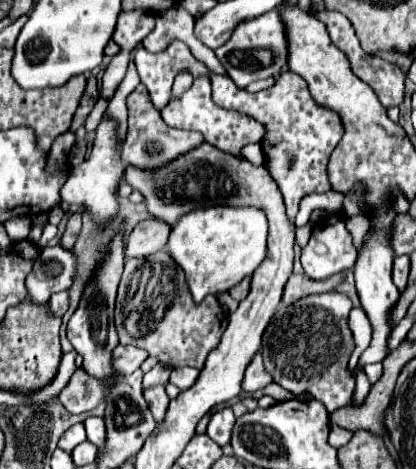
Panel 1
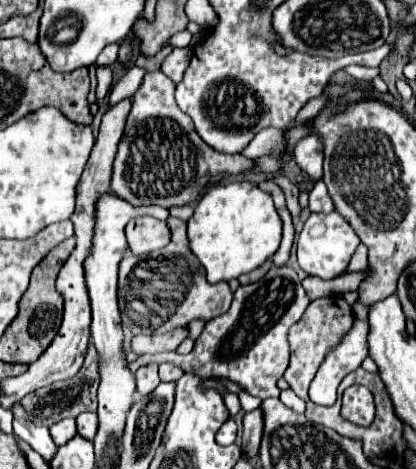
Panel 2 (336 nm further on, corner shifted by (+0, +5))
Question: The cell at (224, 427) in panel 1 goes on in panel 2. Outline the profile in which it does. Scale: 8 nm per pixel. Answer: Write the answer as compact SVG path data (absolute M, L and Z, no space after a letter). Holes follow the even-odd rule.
M229 418L217 432L217 444L221 446L229 446L235 442L235 436L237 436L237 426L233 422L233 418Z

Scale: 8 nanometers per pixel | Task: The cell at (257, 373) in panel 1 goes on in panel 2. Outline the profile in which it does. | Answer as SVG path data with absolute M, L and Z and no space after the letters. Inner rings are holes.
M273 266L259 282L239 286L233 296L233 304L227 314L213 318L205 324L203 334L195 340L191 354L181 356L177 352L141 356L137 362L131 362L129 368L137 368L151 362L173 362L185 372L199 374L201 378L227 378L237 382L251 396L261 400L279 396L277 380L285 374L291 358L287 332L291 324L299 322L303 312L309 306L309 298L301 286L297 272L289 266Z

